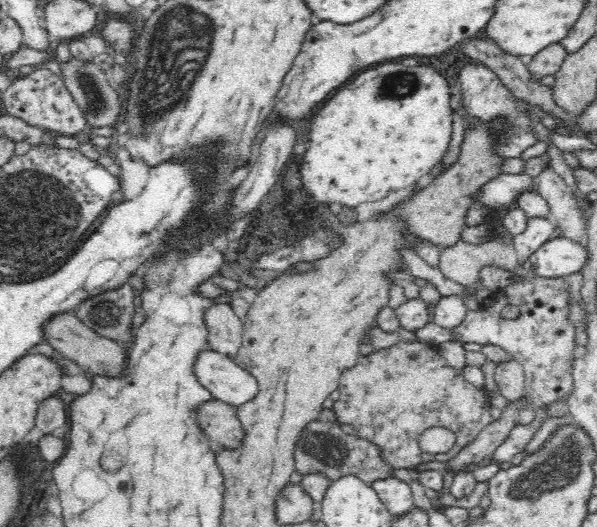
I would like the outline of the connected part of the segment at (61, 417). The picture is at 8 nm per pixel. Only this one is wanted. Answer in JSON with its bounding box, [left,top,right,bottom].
[35,397,68,437]

